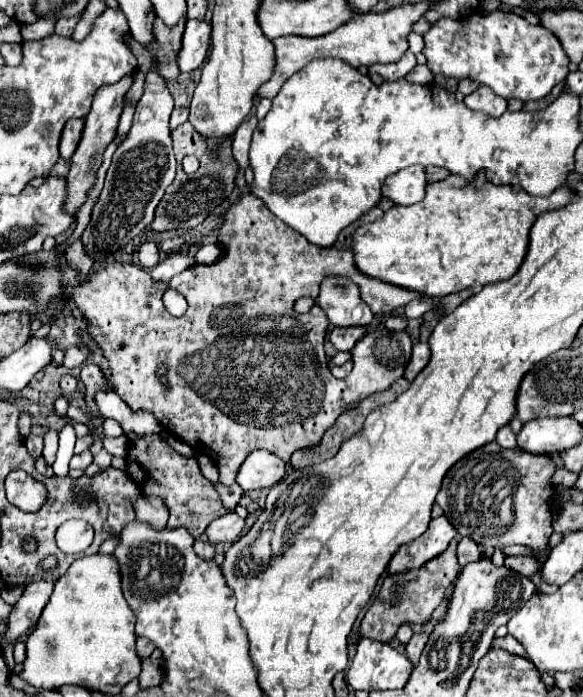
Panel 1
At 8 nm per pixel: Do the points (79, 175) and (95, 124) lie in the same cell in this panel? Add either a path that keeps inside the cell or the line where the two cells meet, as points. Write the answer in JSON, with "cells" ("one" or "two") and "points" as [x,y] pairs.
{"cells":"one","points":[[89,150]]}

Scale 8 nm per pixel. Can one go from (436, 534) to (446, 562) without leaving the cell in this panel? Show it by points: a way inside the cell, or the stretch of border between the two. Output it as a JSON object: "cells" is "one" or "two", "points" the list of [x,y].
{"cells":"two","points":[[389,574],[396,575],[400,572],[420,568],[428,560],[432,560],[432,558],[445,552],[453,539],[458,539]]}

